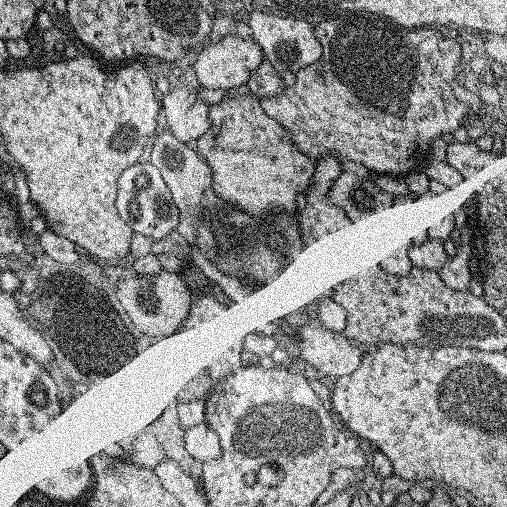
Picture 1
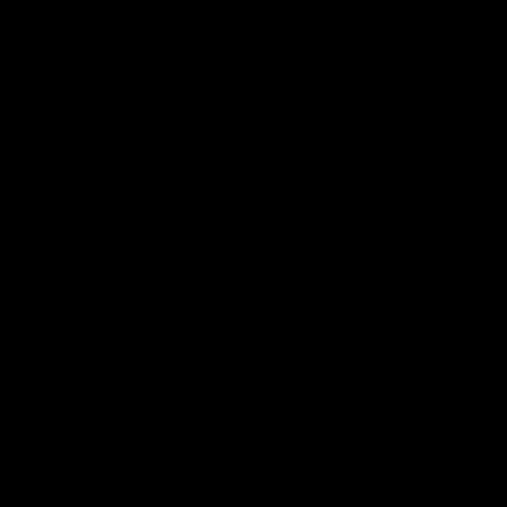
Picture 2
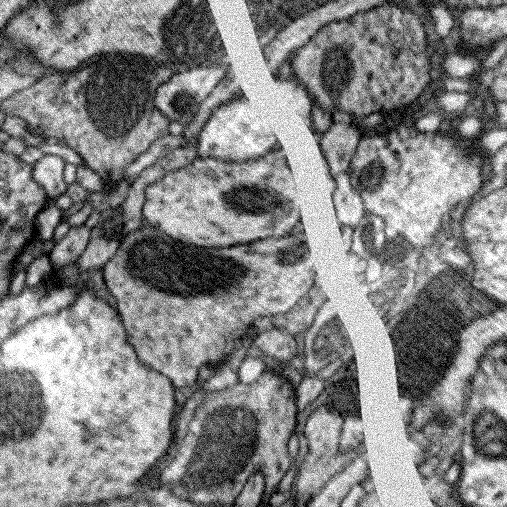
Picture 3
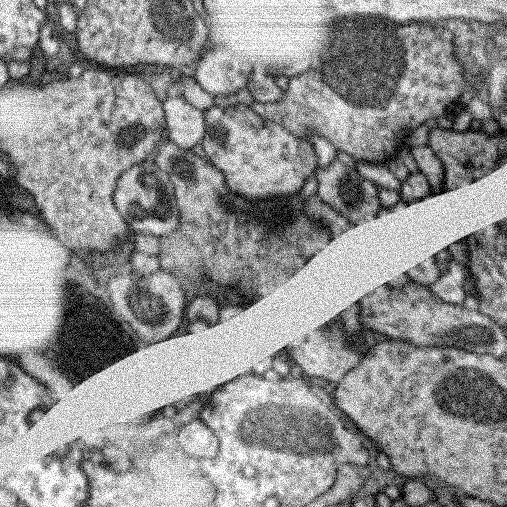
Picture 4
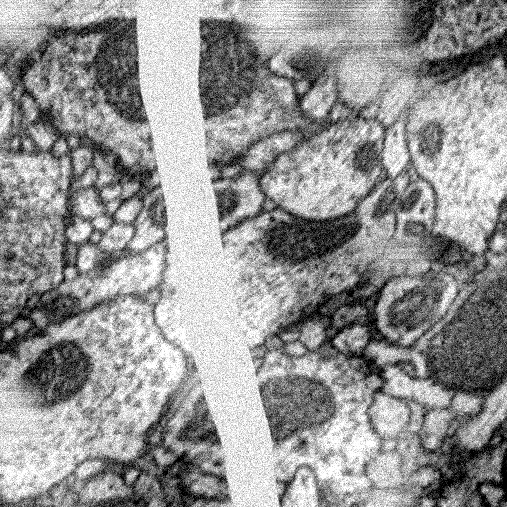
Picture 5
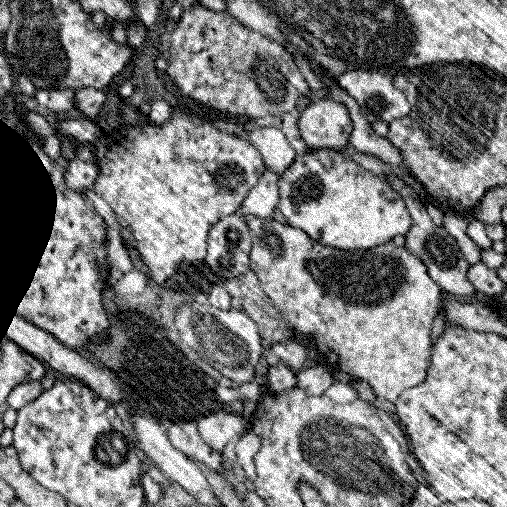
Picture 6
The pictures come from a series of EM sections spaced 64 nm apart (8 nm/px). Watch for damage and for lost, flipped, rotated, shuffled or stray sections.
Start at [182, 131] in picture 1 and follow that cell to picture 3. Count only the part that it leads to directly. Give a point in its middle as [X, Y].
[349, 209]

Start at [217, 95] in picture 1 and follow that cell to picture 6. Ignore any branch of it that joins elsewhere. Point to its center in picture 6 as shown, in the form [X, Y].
[277, 154]

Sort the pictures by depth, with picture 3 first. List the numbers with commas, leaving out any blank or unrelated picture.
3, 6, 5, 4, 1

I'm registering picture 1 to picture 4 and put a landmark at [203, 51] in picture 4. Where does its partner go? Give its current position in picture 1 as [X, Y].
[208, 48]

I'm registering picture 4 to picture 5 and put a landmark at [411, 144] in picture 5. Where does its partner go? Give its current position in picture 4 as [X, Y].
[163, 131]

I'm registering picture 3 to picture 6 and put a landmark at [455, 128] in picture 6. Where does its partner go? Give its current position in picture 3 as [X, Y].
[115, 113]

